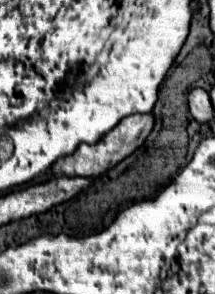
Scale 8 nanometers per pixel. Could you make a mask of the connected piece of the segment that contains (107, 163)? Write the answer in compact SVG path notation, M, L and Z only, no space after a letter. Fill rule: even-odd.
M152 112L132 114L130 118L124 118L114 130L110 130L110 134L106 134L106 138L102 138L98 144L94 144L94 146L82 144L82 146L78 146L78 150L70 158L60 158L52 166L52 172L64 174L64 176L100 176L106 170L114 168L120 160L130 156L138 146L142 146L154 128L154 122L156 122L156 118Z

